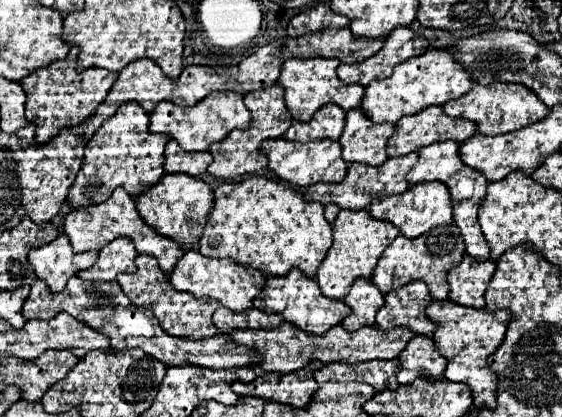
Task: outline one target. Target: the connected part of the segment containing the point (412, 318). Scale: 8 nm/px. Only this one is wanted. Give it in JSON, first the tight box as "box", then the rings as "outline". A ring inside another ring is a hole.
{"box":[376,280,436,336],"outline":[[[422,280],[408,282],[408,286],[400,286],[384,298],[386,302],[376,314],[376,326],[380,330],[402,326],[424,336],[430,336],[436,330],[434,322],[424,314],[432,298],[428,294],[428,286]]]}

